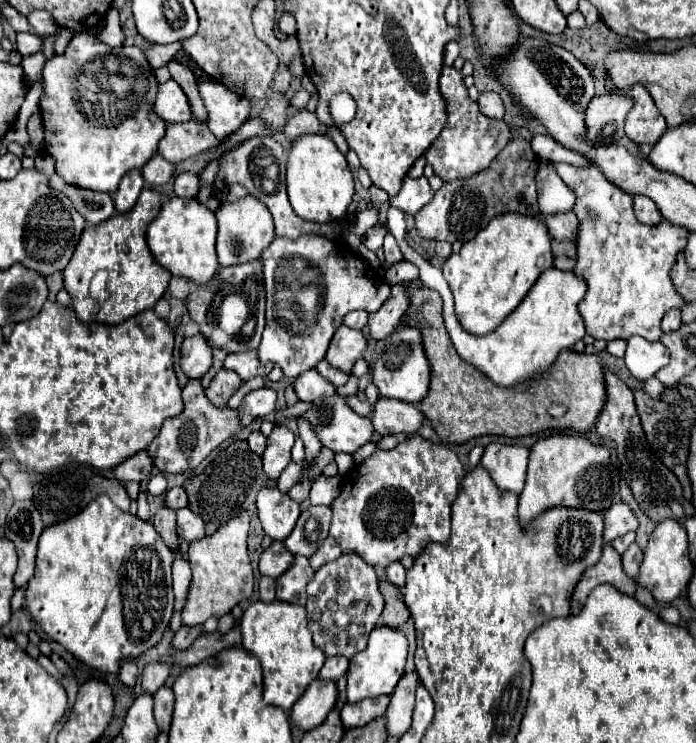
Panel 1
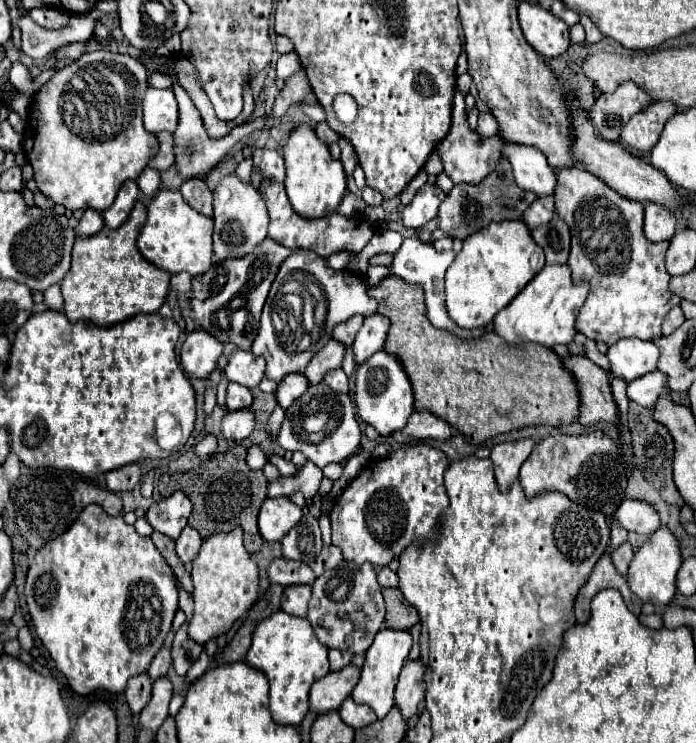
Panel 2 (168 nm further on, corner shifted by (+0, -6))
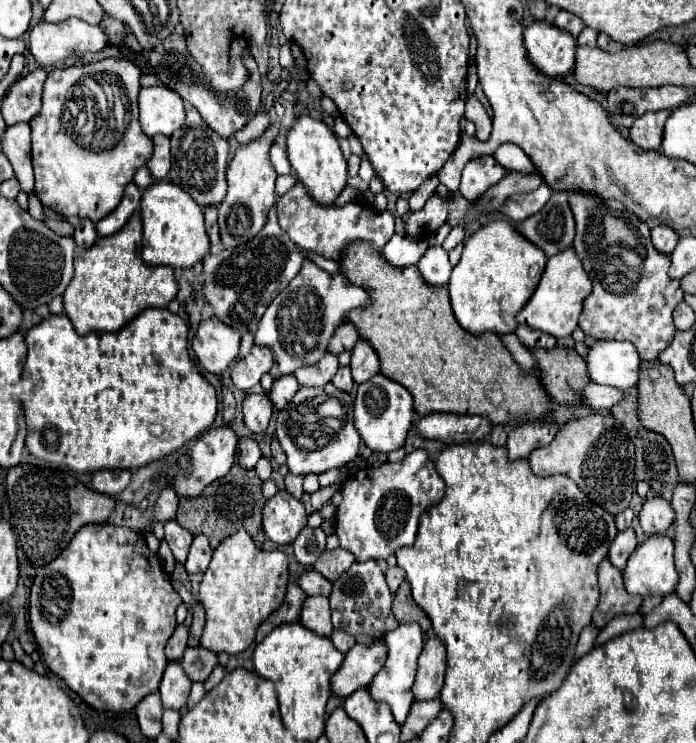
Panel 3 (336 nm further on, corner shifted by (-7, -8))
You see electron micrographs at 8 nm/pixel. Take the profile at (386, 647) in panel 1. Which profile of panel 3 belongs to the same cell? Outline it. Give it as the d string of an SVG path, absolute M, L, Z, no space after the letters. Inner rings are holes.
M402 623L394 631L384 635L384 643L386 643L386 661L384 661L384 667L376 673L368 691L374 701L388 703L394 719L402 725L410 711L410 705L414 703L412 683L414 683L414 675L416 675L416 659L424 647L424 637L422 637L418 623Z

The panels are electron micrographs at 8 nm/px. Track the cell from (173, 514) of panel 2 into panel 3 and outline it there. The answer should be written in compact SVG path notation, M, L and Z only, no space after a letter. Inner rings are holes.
M170 519L170 521L164 523L164 539L168 541L176 561L184 563L188 549L190 549L190 543L192 543L192 535L178 521Z

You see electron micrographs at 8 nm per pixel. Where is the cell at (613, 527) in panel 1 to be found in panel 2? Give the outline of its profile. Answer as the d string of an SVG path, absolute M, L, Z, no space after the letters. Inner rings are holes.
M625 499L615 517L619 517L619 523L623 523L623 529L633 533L651 535L661 527L657 509L651 503L639 499Z

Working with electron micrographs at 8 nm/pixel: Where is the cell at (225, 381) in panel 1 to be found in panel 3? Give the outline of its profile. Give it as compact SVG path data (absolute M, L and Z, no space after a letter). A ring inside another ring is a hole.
M264 393L246 395L246 399L242 401L242 413L244 413L244 423L252 433L264 433L272 417L272 403Z

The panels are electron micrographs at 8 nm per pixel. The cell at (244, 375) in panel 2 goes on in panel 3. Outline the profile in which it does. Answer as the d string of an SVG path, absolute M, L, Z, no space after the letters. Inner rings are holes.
M254 345L244 359L238 359L230 367L230 375L240 391L250 391L254 385L260 383L260 377L272 369L272 365L272 351L268 347Z

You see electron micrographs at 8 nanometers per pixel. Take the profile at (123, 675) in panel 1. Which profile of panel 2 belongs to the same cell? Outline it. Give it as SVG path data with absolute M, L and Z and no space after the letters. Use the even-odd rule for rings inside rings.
M147 673L131 677L127 691L125 691L125 697L127 697L127 703L133 711L133 715L139 715L151 699L151 679L147 677Z

